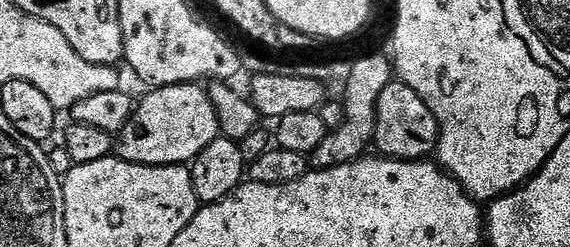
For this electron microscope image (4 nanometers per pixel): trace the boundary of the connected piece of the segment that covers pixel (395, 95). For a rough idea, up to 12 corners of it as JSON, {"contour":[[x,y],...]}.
{"contour":[[393,79],[378,98],[377,154],[422,161],[438,119]]}

